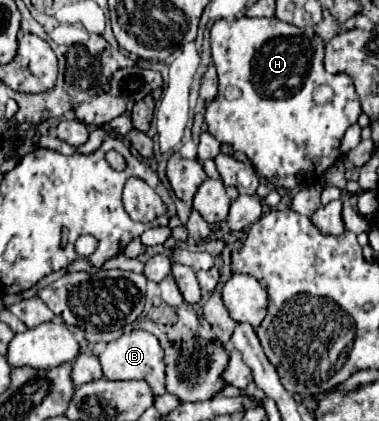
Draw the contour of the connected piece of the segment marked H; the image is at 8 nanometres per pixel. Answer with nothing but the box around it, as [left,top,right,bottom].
[204,16,362,188]

